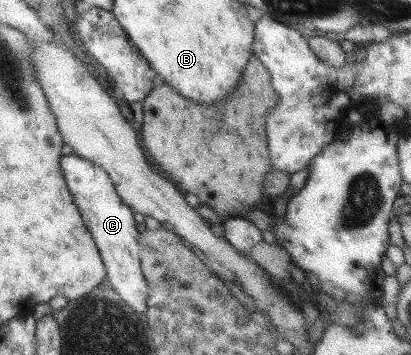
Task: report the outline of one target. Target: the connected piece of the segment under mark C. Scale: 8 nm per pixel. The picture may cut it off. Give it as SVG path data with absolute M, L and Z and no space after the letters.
M73 155L60 157L60 169L66 188L73 198L73 204L76 206L81 216L82 222L92 240L98 249L102 264L104 265L106 277L105 282L116 290L116 294L138 314L148 312L146 306L146 293L149 287L146 286L146 280L143 278L140 266L139 242L140 233L136 231L133 211L117 196L114 185L106 172L100 166L94 165Z

